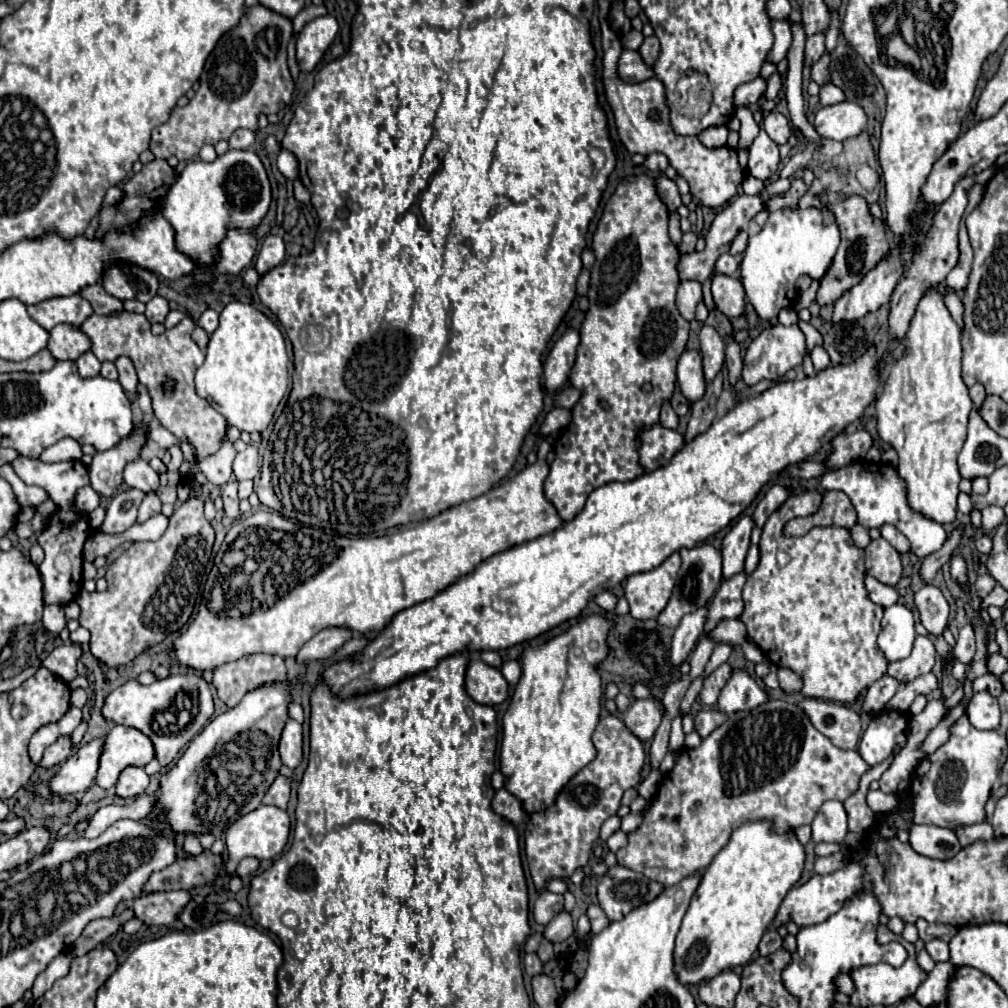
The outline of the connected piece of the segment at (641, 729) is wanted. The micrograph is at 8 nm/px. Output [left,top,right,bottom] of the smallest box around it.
[624,698,662,742]

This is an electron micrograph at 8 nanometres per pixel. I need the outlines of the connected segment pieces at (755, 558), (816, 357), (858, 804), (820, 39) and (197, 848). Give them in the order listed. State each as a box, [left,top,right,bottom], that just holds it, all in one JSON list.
[[744,546,760,574],[810,346,831,371],[844,754,896,834],[804,30,826,66],[184,834,204,856]]

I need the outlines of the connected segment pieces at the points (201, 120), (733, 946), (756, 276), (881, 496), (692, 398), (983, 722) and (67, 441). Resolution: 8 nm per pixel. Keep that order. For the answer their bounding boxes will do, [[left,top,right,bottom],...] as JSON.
[[150,4,294,158],[674,820,806,986],[740,208,840,320],[822,460,946,558],[678,350,706,402],[966,690,1000,730],[40,438,82,464]]

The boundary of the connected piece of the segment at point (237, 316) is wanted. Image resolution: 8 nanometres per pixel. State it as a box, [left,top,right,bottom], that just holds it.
[196,302,288,432]

